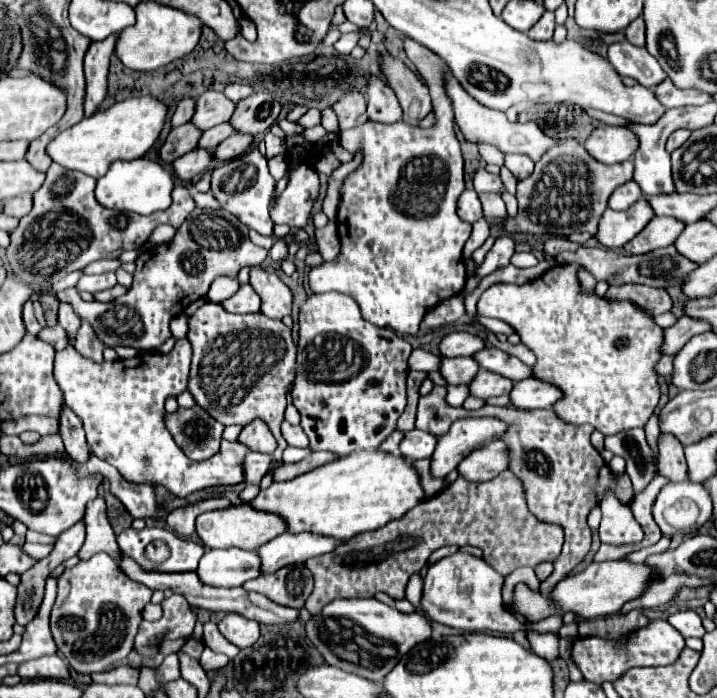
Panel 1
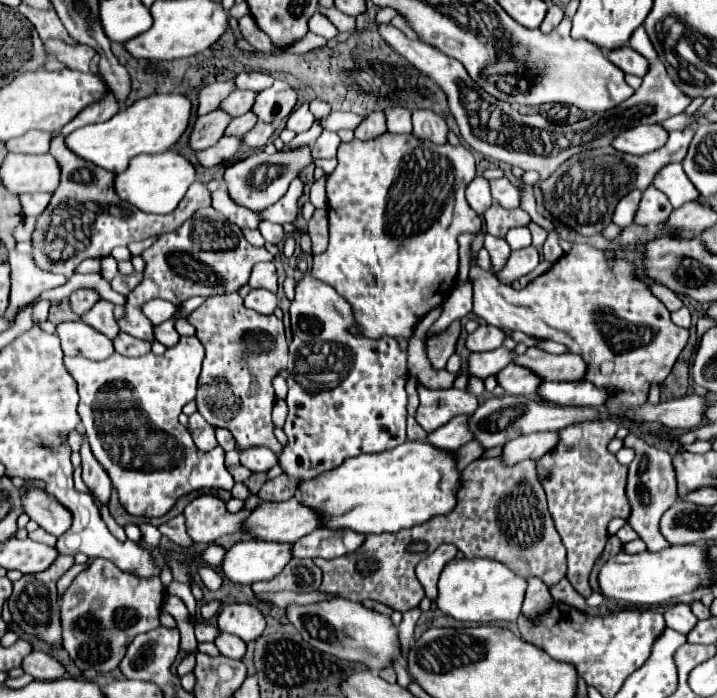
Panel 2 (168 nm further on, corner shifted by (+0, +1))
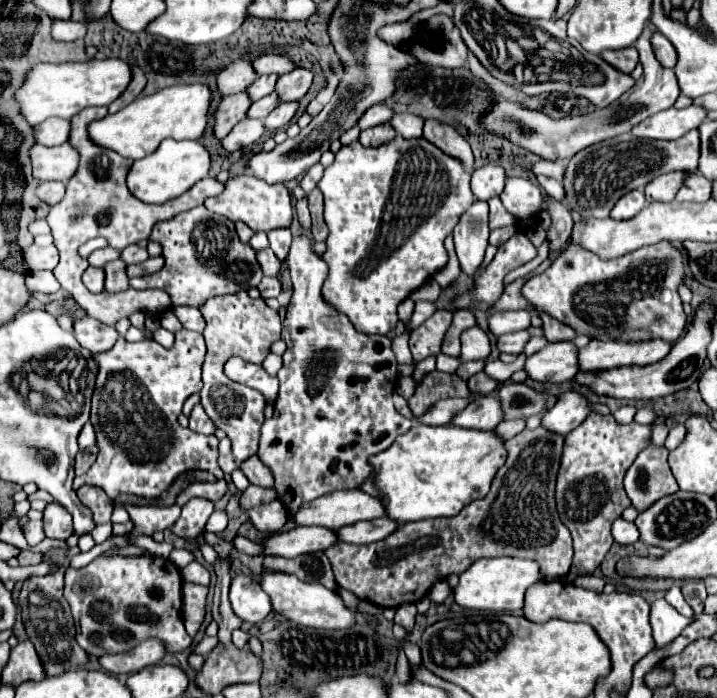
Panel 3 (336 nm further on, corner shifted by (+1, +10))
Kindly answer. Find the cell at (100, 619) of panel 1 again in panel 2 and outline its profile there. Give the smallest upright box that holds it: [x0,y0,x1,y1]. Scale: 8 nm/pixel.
[61,559,165,673]

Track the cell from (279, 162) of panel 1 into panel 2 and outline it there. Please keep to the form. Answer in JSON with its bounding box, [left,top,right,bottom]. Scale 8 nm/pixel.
[283,120,323,150]

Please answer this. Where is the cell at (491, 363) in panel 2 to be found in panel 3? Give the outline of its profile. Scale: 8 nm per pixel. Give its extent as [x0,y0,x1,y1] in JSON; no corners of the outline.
[498,330,530,354]

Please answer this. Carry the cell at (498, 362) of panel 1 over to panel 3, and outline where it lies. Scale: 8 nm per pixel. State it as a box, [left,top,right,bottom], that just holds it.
[578,340,672,370]

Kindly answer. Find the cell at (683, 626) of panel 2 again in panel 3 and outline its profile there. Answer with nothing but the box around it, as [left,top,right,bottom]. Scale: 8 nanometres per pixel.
[666,586,694,616]

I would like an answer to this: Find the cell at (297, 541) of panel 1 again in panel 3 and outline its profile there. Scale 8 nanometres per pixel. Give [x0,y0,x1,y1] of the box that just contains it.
[340,518,398,544]

